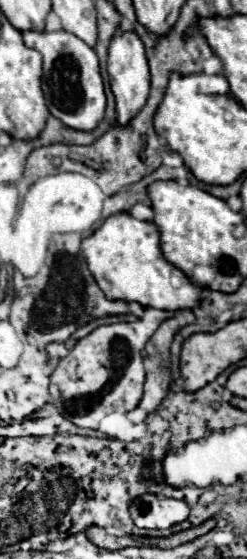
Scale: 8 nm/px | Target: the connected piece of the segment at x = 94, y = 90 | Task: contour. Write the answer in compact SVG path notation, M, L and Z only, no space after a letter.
M58 30L58 32L24 32L24 44L28 48L34 48L44 58L44 78L42 78L42 90L46 104L50 108L50 114L62 120L72 130L90 132L94 130L106 110L106 96L104 96L104 82L100 76L98 56L96 52L76 38L70 32Z

